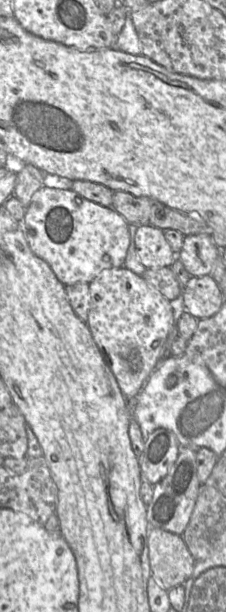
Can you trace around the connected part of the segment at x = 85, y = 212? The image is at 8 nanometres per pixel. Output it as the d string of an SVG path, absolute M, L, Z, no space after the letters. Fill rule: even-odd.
M43 186L36 191L21 222L31 251L48 263L65 286L90 283L103 271L124 267L130 224L112 207L104 207L73 190Z

